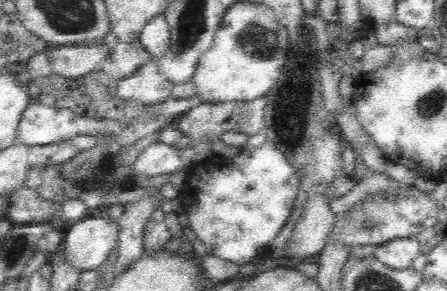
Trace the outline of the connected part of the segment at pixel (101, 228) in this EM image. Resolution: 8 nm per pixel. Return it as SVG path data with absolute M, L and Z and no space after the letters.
M84 217L64 228L64 259L80 272L97 270L117 243L118 226L109 217Z

